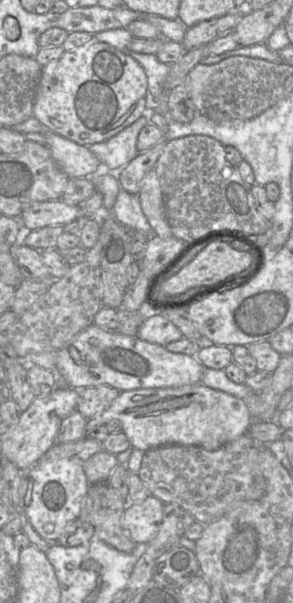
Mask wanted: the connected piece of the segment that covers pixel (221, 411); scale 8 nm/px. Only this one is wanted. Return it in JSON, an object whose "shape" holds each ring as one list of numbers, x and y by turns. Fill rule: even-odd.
{"shape":[[202,383,123,391,108,408,88,419,87,431,112,419,120,421,131,447,144,452,169,445,191,445,213,451,246,434,251,425,251,415,243,399]]}

